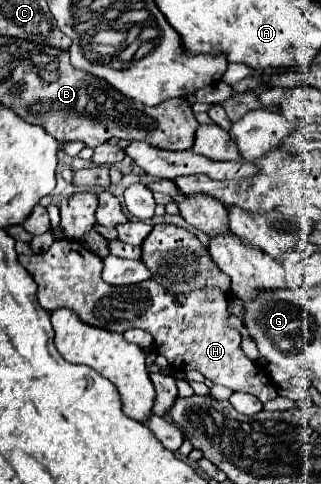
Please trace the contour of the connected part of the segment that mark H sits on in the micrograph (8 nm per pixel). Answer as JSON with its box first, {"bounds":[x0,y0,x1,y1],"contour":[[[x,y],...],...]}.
{"bounds":[18,240,278,402],"contour":[[[56,240],[46,252],[32,254],[32,256],[18,256],[18,262],[32,274],[34,282],[38,284],[38,302],[44,310],[56,310],[56,308],[72,308],[84,322],[112,330],[112,332],[126,332],[128,328],[142,328],[148,330],[154,338],[154,348],[158,354],[162,354],[170,366],[180,370],[198,370],[206,378],[210,378],[214,384],[222,384],[234,392],[246,392],[256,396],[260,402],[268,402],[278,396],[274,382],[268,378],[266,370],[260,368],[256,362],[252,362],[240,348],[240,334],[222,322],[228,318],[228,300],[226,294],[216,288],[206,288],[190,294],[170,294],[166,288],[156,284],[154,280],[146,280],[142,284],[132,286],[108,286],[102,282],[102,260],[88,248],[84,248],[78,240]]]}

